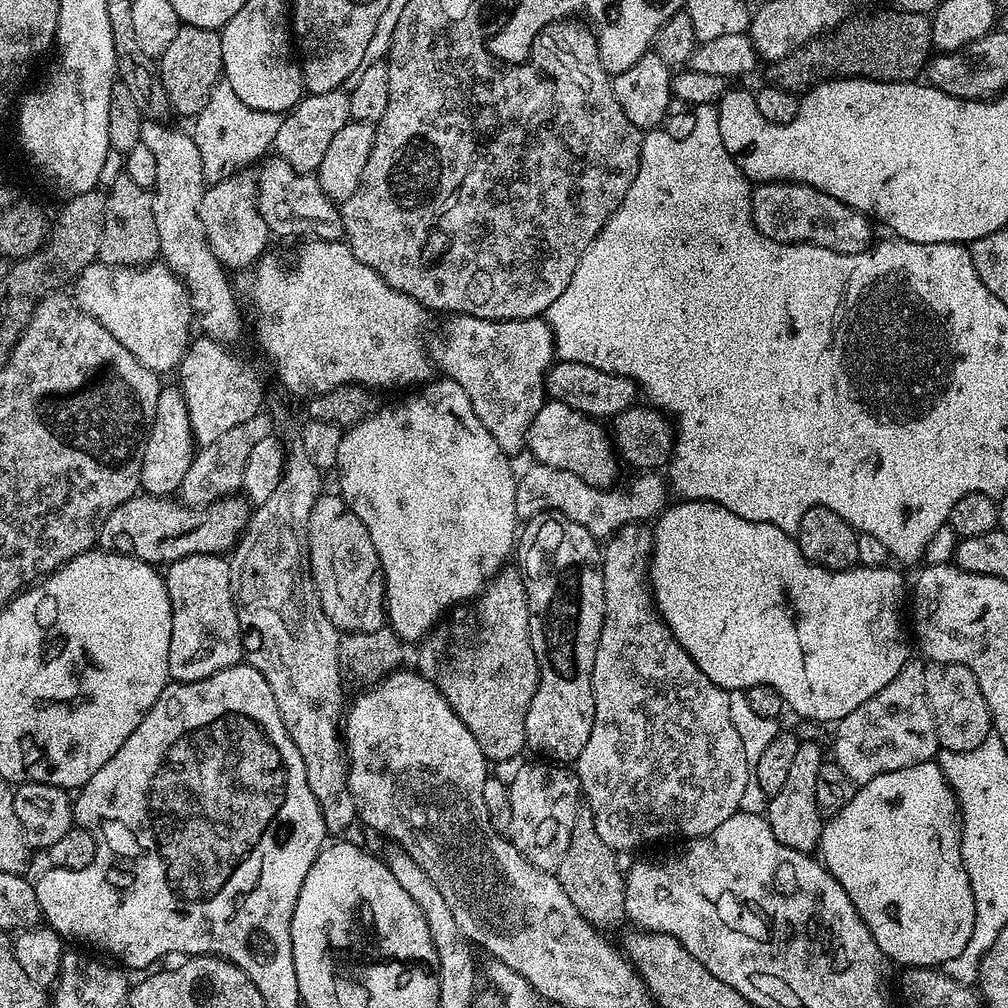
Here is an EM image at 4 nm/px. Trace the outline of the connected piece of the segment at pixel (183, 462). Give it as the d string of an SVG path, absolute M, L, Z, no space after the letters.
M165 385L158 394L155 420L151 426L151 434L144 444L144 460L140 471L141 489L152 496L170 496L177 493L195 453L195 436L183 393L177 385Z

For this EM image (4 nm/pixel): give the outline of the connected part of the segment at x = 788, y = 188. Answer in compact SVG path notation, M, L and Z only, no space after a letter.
M757 183L752 188L752 221L761 234L779 244L813 244L838 254L866 252L874 244L869 217L809 184Z

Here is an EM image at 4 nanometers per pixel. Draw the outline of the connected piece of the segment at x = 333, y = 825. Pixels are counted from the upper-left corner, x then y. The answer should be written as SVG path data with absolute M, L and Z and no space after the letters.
M301 455L299 460L300 484L281 482L274 494L270 494L270 498L266 498L266 502L259 504L251 513L248 527L231 553L232 598L236 601L244 656L247 663L257 668L266 682L270 682L270 690L274 690L278 714L282 714L282 722L298 748L298 754L302 754L308 785L322 810L324 827L329 833L344 832L352 823L357 823L358 817L356 803L348 789L349 759L342 739L342 713L346 700L344 704L345 681L340 671L341 633L332 625L330 618L326 618L312 580L312 569L308 567L308 519L322 494L322 472L307 456Z

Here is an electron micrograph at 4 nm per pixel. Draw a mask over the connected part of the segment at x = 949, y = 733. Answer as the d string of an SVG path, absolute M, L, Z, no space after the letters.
M929 663L926 674L926 698L934 718L936 742L943 751L965 752L982 746L982 742L993 731L992 715L982 698L978 678L964 664Z

